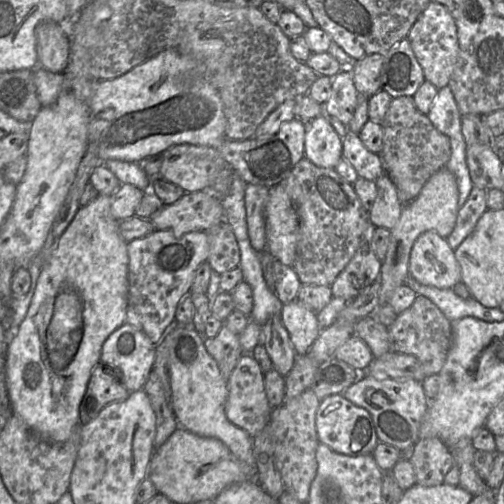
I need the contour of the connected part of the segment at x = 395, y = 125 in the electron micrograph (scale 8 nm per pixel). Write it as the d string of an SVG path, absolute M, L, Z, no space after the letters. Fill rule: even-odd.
M411 96L392 98L380 124L383 128L383 147L379 154L384 173L394 183L402 205L409 204L418 196L428 179L445 167L451 156L450 140L416 108Z

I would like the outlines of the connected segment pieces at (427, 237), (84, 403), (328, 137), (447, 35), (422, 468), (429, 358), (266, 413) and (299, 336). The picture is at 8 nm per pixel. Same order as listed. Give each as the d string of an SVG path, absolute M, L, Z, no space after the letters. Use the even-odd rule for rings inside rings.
M426 231L415 240L408 273L419 283L440 289L452 289L461 281L454 250L445 238L434 231Z
M101 362L92 370L79 406L79 425L92 421L108 404L124 401L130 392L119 382L118 374Z
M325 113L306 123L304 154L311 163L322 168L334 169L342 159L342 138L330 125Z
M430 1L412 25L406 39L423 70L425 80L437 89L448 86L459 53L457 26L449 10L439 2Z
M435 437L419 439L403 456L414 466L416 484L427 487L443 484L446 474L455 465L449 447Z
M417 295L413 304L396 316L388 327L390 352L415 356L425 369L425 375L438 374L452 344L452 322L425 296Z
M244 353L240 357L227 380L227 387L225 414L228 420L254 437L267 426L272 408L265 392L264 373L251 354Z
M296 299L283 305L280 316L296 354L305 355L322 329L317 320L317 313Z

